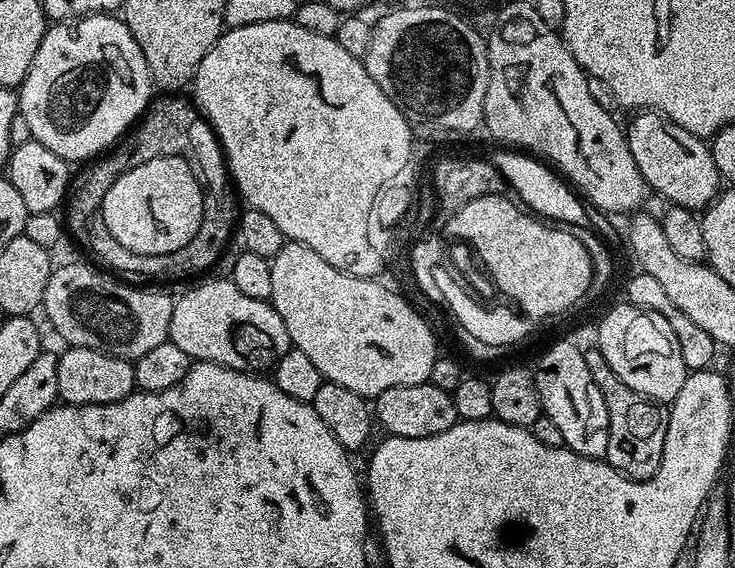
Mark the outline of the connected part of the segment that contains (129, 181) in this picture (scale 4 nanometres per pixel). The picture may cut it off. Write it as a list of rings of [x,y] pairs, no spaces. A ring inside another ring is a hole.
[[[162,157],[154,158],[153,161],[143,162],[142,166],[134,166],[110,190],[102,202],[102,217],[105,219],[106,227],[118,242],[132,250],[135,254],[170,254],[181,246],[186,246],[194,234],[198,234],[198,226],[202,222],[202,202],[204,195],[198,186],[198,178],[190,170],[190,166],[182,158]]]

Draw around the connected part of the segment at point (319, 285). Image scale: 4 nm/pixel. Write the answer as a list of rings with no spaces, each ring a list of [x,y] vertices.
[[[285,243],[283,250],[277,256],[272,257],[271,261],[272,273],[270,278],[273,282],[274,290],[272,291],[270,303],[272,307],[278,310],[282,322],[286,322],[286,334],[292,339],[292,347],[302,350],[302,354],[306,354],[306,358],[310,358],[310,362],[314,362],[314,366],[318,366],[321,377],[327,383],[346,386],[346,390],[354,390],[354,394],[365,398],[378,397],[394,386],[414,386],[415,384],[429,383],[430,370],[434,370],[434,362],[438,355],[436,336],[432,333],[431,326],[416,313],[416,308],[410,301],[403,300],[394,289],[387,288],[384,284],[379,284],[381,282],[379,279],[366,276],[351,276],[342,270],[334,270],[334,266],[330,266],[330,262],[326,262],[326,258],[318,258],[318,254],[314,254],[314,250],[310,250],[304,244]]]

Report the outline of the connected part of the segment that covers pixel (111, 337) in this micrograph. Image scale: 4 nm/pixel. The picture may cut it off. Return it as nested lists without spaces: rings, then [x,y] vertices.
[[[85,263],[53,267],[52,276],[46,282],[42,312],[48,315],[53,330],[65,340],[63,343],[73,348],[108,352],[133,362],[154,350],[154,346],[162,346],[168,340],[173,297],[155,292],[152,286],[125,282]]]

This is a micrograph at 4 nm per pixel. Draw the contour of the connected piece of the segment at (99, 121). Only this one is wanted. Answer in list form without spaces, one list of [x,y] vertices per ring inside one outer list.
[[[111,13],[83,16],[51,25],[18,89],[19,113],[34,115],[34,130],[29,134],[48,150],[67,162],[86,162],[115,145],[143,115],[154,92],[145,55],[123,19]]]

